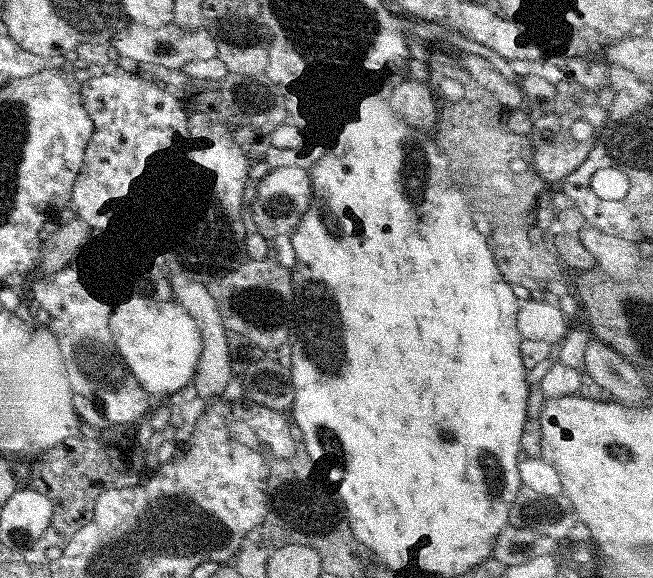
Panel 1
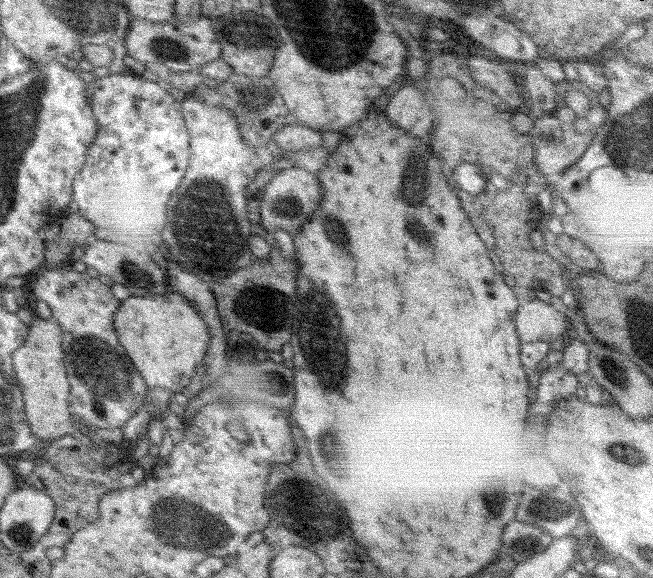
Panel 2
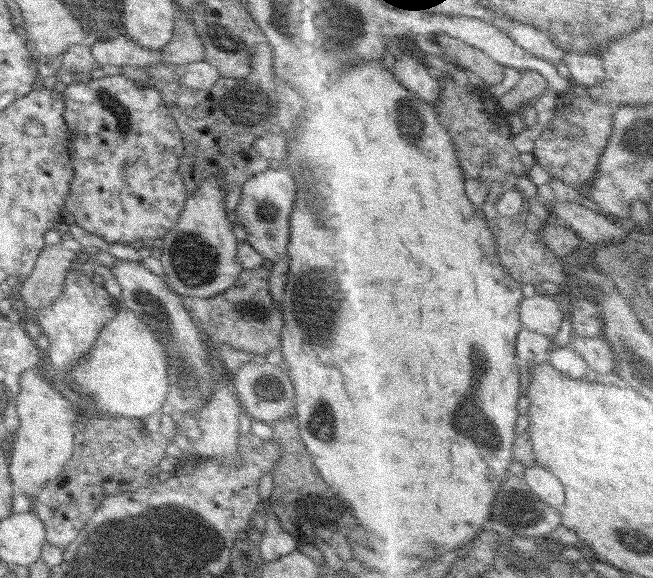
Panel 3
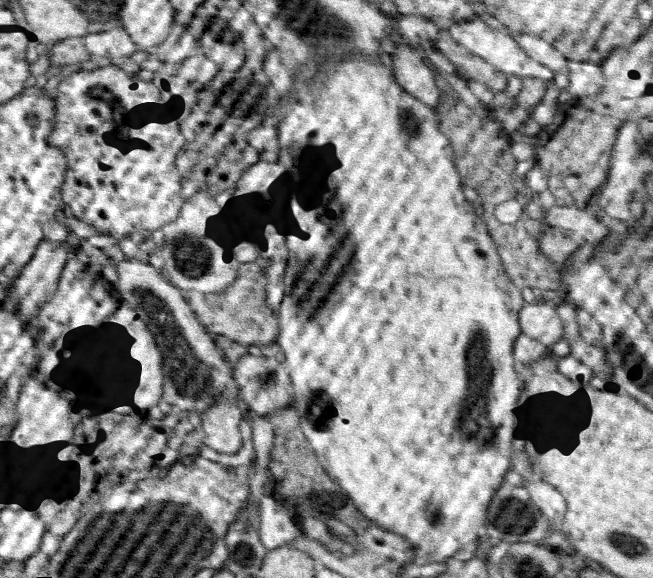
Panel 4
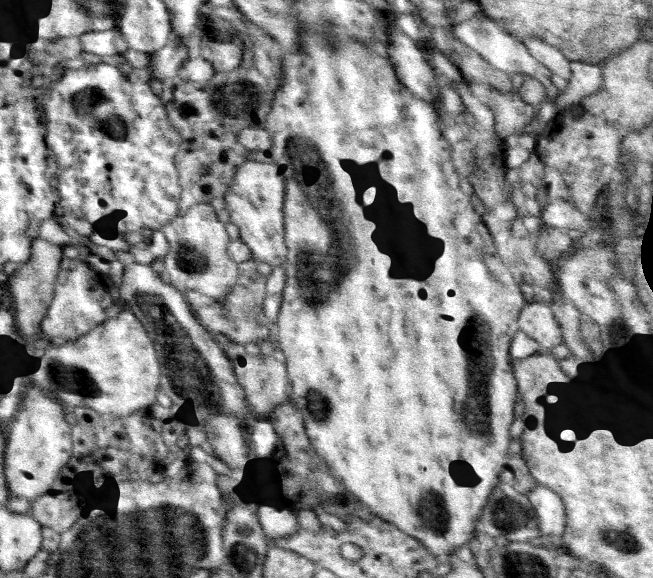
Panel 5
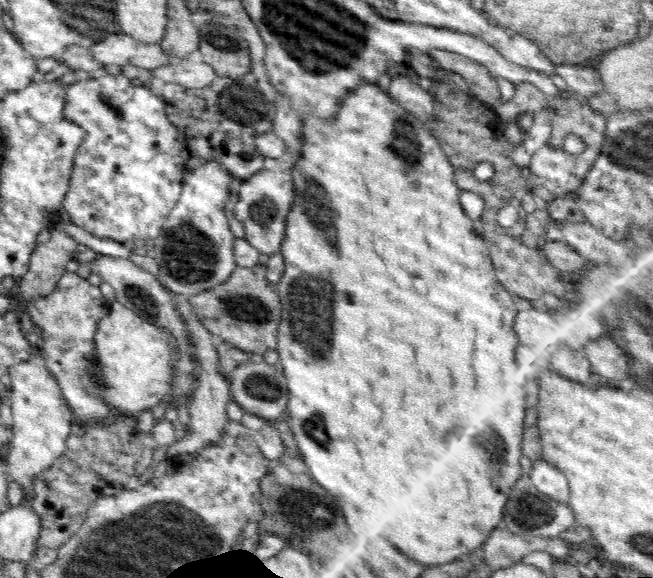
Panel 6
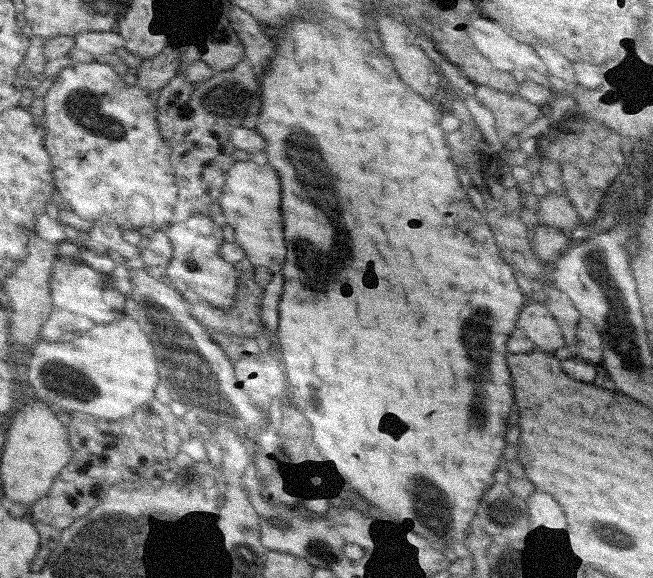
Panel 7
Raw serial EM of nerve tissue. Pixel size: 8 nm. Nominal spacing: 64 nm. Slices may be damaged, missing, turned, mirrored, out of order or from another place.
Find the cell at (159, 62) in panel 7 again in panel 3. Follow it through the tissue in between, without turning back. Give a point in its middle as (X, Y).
(186, 48)

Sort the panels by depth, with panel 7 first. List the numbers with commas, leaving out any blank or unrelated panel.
7, 5, 4, 3, 6, 1, 2

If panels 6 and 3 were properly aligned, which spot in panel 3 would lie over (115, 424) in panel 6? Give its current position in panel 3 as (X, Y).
(121, 426)

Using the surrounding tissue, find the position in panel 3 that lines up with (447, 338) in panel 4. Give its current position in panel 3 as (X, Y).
(446, 330)

